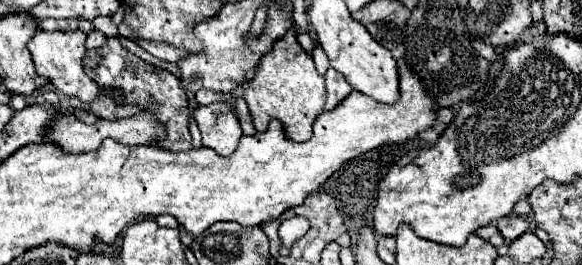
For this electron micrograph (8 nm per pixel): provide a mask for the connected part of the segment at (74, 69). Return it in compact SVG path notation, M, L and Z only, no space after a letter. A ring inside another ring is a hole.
M38 30L34 34L34 38L28 42L28 50L32 54L36 72L40 76L50 80L54 84L54 88L58 92L62 92L64 96L74 96L88 104L98 96L100 88L96 86L96 82L92 82L84 74L84 68L82 68L82 58L86 52L84 40L86 40L86 34L80 30L76 30L76 32L42 32L42 30Z

